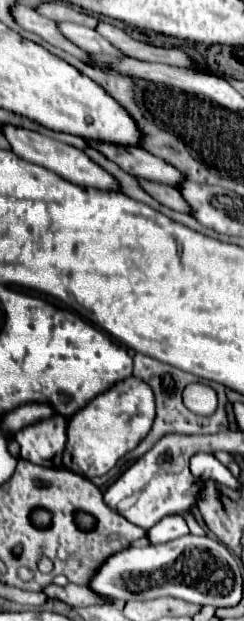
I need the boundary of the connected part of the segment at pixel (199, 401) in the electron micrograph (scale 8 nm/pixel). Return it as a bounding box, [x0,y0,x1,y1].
[184,384,216,414]

